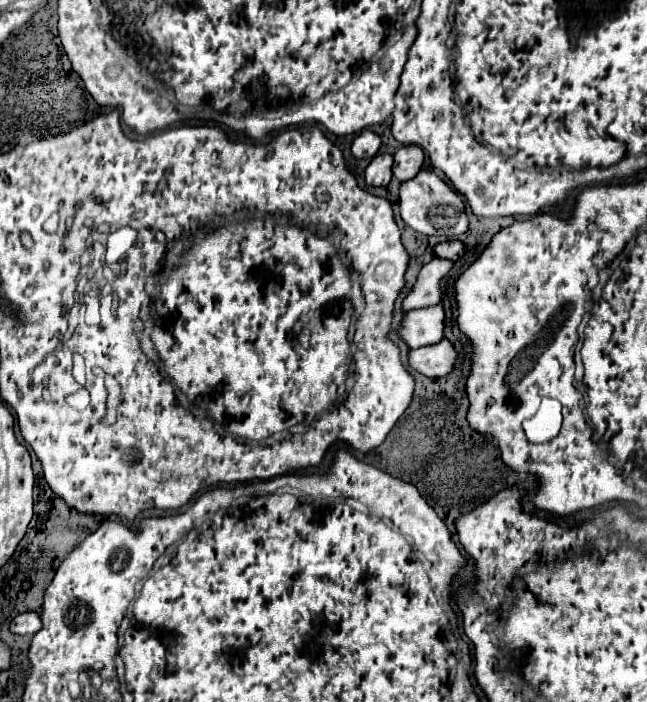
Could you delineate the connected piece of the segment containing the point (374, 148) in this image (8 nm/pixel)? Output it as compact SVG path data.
M365 129L355 137L355 141L351 145L351 153L357 159L373 159L379 151L379 145L381 145L381 139L373 131Z

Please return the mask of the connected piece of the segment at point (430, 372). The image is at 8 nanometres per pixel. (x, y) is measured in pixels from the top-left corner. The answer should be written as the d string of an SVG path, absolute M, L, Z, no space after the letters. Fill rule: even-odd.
M443 339L435 345L409 351L409 367L425 377L445 377L453 369L455 357L453 345Z

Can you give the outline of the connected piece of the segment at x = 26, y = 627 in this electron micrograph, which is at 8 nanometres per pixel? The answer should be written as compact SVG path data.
M21 613L9 625L9 631L15 635L35 635L39 629L41 629L41 619L37 613Z

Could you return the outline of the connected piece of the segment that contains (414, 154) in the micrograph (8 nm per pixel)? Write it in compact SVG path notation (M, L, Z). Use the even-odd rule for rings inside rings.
M407 145L407 147L399 147L395 151L395 165L393 165L393 175L399 181L407 181L411 177L415 177L415 173L421 169L423 165L423 149L415 147L415 145Z

